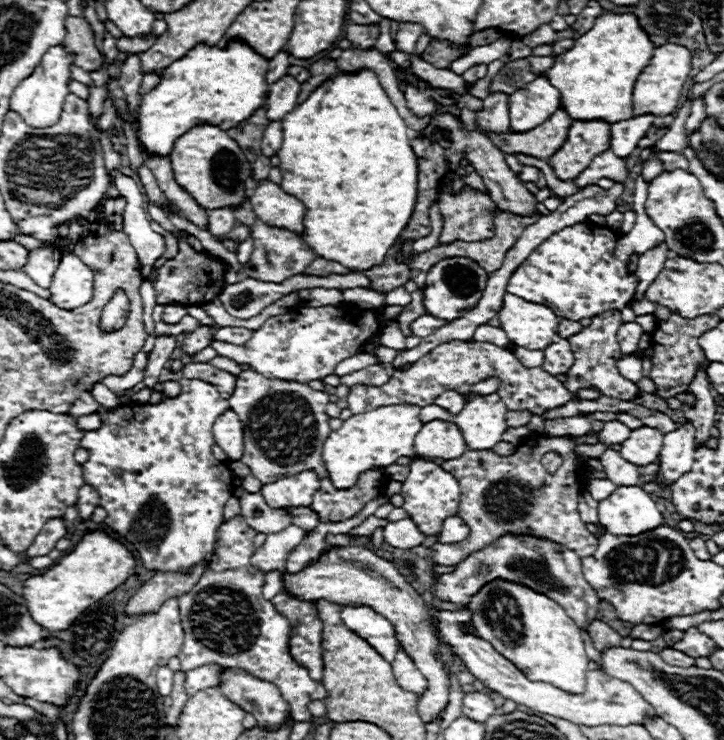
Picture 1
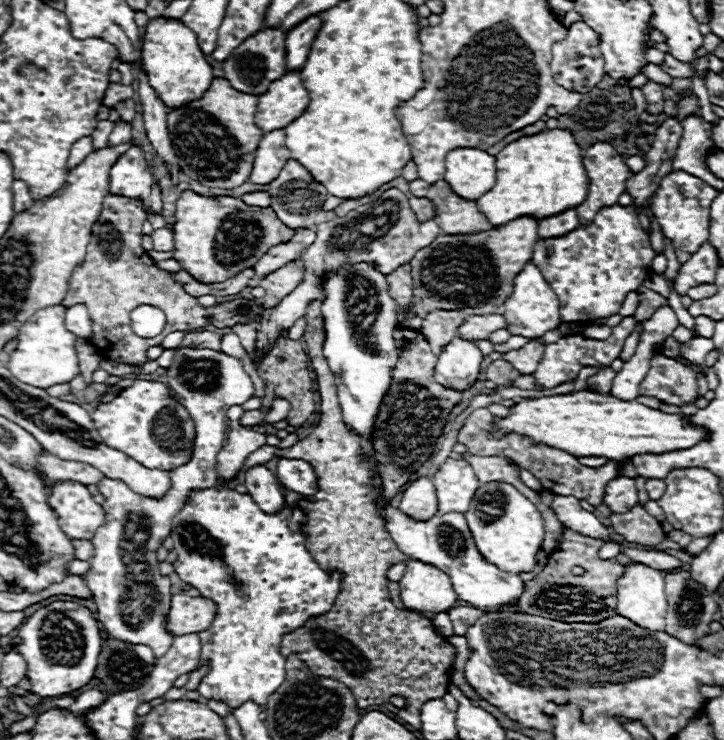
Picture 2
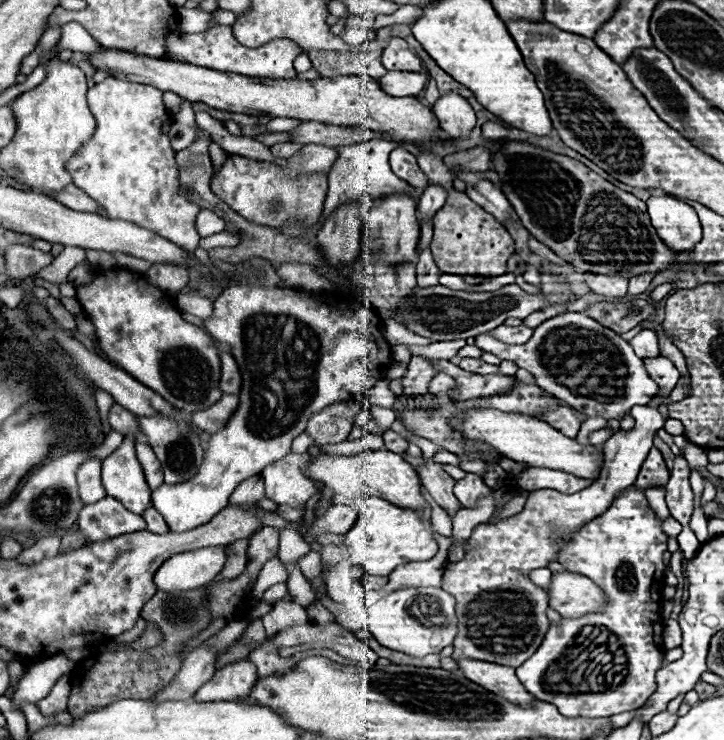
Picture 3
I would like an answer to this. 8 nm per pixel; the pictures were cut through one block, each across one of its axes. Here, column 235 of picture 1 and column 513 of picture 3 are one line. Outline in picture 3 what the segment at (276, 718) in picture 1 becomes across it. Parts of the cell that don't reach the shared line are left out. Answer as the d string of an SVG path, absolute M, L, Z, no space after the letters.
M454 658L454 662L466 678L472 678L472 682L480 682L480 686L500 694L502 698L508 698L508 702L528 706L528 702L534 700L534 696L524 690L524 686L514 674L514 668L510 666L480 662L472 658Z

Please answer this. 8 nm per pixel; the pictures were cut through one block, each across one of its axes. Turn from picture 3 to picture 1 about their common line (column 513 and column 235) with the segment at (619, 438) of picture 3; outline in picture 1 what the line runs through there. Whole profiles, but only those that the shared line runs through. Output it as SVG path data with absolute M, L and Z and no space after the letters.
M236 516L218 528L218 542L214 558L208 564L196 586L178 600L180 620L184 628L184 644L178 652L182 670L188 672L194 666L218 664L222 668L244 668L252 676L278 686L282 698L292 708L292 716L298 722L310 720L306 704L312 700L324 700L328 696L322 682L314 682L304 666L298 666L290 656L290 622L270 600L262 598L264 574L252 566L250 558L254 548L256 530L246 524L242 516Z

